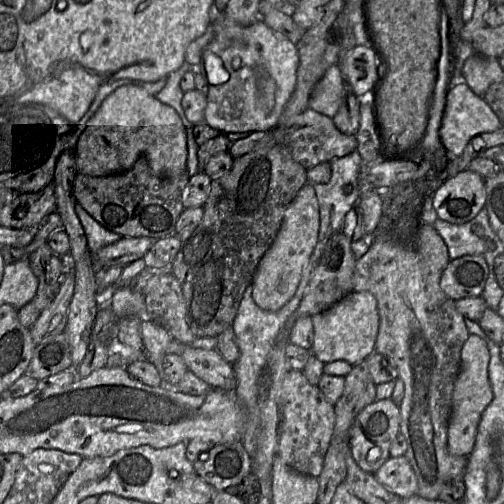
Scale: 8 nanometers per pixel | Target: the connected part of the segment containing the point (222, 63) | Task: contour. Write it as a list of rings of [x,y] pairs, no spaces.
[[[213,12],[211,22],[209,27],[213,30],[213,39],[206,46],[202,52],[201,60],[198,65],[197,71],[202,74],[207,87],[208,93],[206,95],[207,105],[205,107],[205,122],[213,129],[218,130],[220,133],[229,134],[229,133],[241,133],[241,132],[259,132],[259,131],[268,131],[274,128],[281,117],[281,114],[289,101],[292,93],[294,92],[297,80],[297,69],[299,66],[299,55],[297,46],[292,43],[284,35],[277,33],[267,27],[260,19],[254,22],[252,25],[247,27],[241,27],[238,24],[234,23],[231,20],[228,20],[225,14]]]

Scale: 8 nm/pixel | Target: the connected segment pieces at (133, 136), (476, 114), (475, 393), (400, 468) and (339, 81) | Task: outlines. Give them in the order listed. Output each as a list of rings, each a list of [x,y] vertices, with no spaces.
[[[127,83],[113,90],[100,104],[80,134],[75,147],[77,173],[100,177],[132,168],[140,157],[145,157],[151,171],[161,177],[172,178],[186,171],[187,146],[184,126],[177,112],[161,103],[137,84]]]
[[[456,81],[454,83],[455,85],[447,95],[440,136],[449,155],[458,157],[473,138],[498,130],[502,127],[502,123],[484,97],[476,95],[465,81]]]
[[[470,334],[461,351],[461,368],[455,381],[448,420],[447,447],[452,455],[469,456],[476,440],[481,415],[493,400],[488,366],[490,352],[485,340]]]
[[[405,455],[389,457],[374,475],[379,483],[400,498],[417,493],[417,478]]]
[[[338,65],[327,69],[314,86],[308,107],[331,119],[338,112],[346,93],[346,83]]]

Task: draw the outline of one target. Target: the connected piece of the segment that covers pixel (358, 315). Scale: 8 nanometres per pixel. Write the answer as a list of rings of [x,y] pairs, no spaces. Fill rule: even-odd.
[[[351,292],[311,318],[314,332],[311,353],[323,364],[344,360],[355,366],[375,352],[380,319],[377,300],[370,292]]]

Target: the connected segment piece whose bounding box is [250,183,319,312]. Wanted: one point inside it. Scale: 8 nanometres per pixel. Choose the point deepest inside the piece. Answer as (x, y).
(277, 276)

